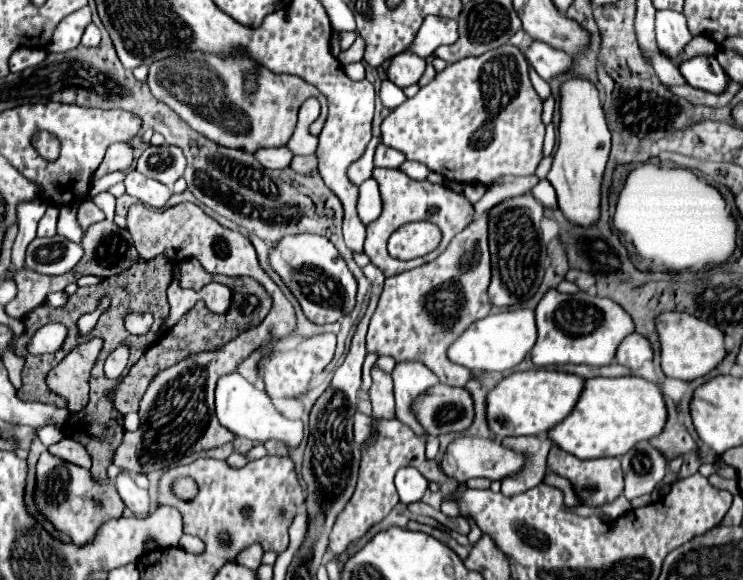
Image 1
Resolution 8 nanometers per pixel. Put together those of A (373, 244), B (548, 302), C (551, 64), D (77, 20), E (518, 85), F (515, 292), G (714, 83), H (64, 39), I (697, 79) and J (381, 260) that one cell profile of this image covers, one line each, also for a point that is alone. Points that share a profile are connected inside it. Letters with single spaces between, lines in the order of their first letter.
A J
B
C
D H
E
F
G I

